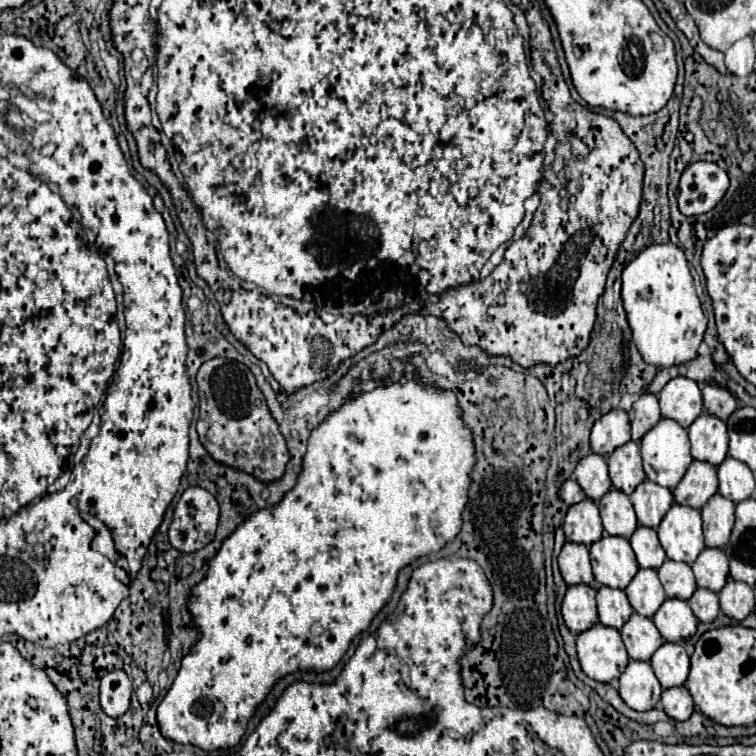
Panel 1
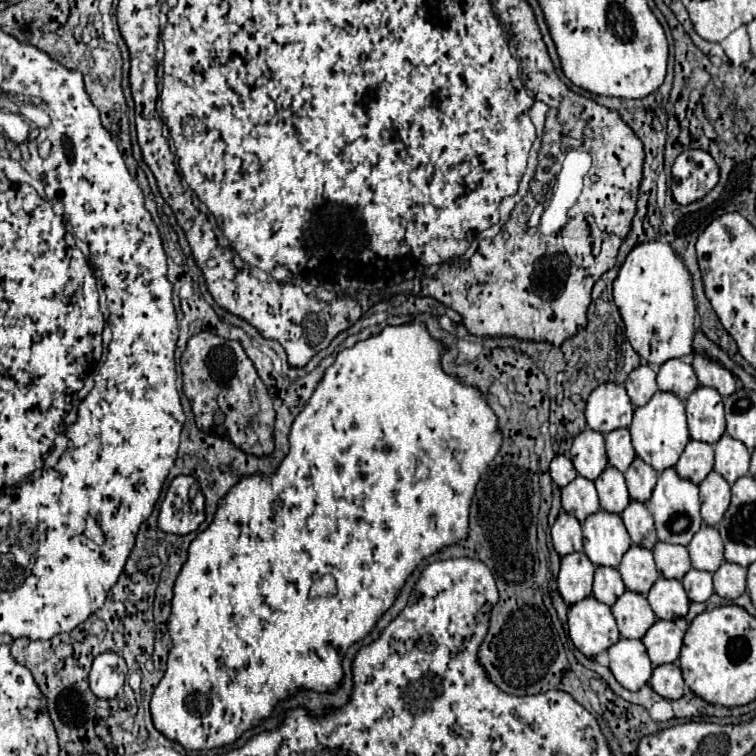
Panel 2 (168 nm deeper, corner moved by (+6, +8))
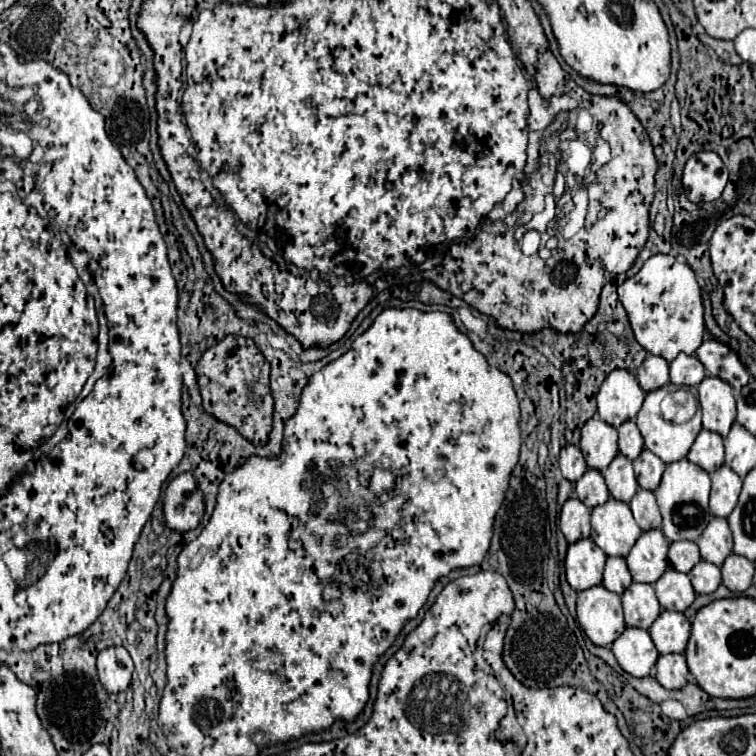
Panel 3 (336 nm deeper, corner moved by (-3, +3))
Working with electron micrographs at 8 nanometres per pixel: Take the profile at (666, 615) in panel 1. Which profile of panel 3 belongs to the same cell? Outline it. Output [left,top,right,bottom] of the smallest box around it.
[654,569,694,613]

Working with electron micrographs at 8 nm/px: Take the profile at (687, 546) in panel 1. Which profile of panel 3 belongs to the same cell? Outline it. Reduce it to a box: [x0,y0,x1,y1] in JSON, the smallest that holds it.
[654,459,710,541]

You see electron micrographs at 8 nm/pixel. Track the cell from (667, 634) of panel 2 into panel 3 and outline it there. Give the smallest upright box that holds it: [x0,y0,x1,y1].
[648,611,690,655]

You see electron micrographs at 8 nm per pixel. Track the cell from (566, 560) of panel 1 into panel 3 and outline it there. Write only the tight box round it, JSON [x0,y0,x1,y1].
[560,499,590,543]

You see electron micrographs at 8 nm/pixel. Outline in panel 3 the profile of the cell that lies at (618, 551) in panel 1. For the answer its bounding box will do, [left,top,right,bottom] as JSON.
[590,499,642,557]

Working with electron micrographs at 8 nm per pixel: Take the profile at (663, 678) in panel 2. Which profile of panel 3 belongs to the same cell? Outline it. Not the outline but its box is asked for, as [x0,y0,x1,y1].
[656,655,688,689]

